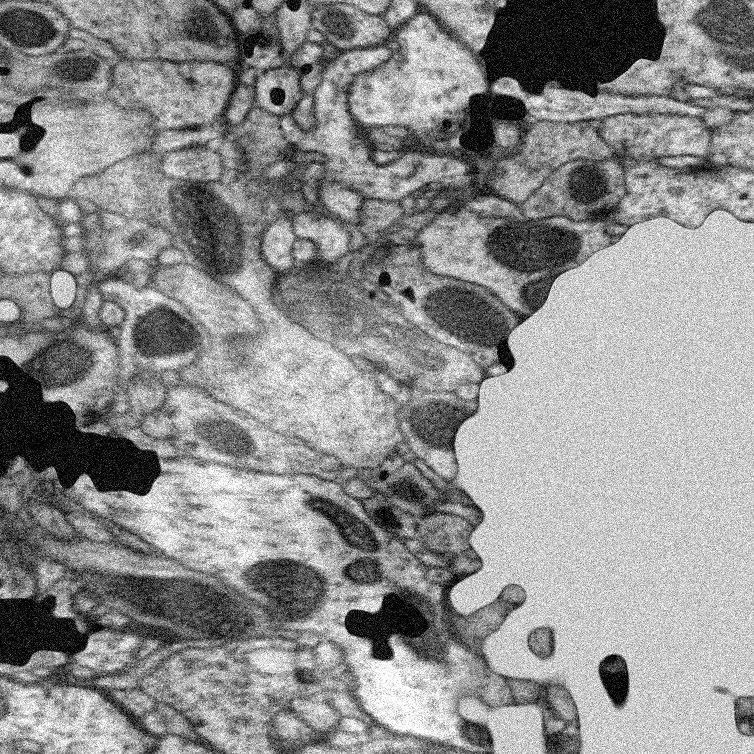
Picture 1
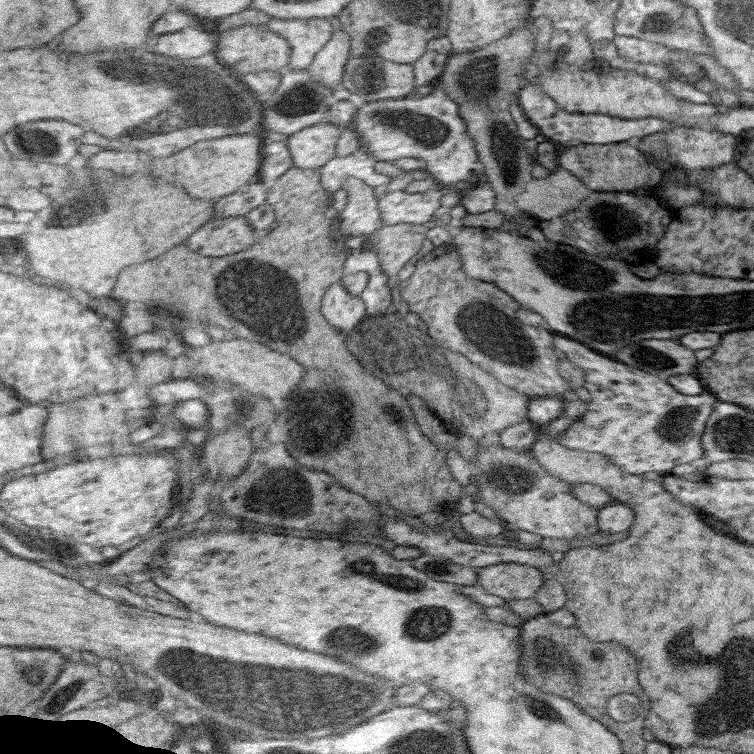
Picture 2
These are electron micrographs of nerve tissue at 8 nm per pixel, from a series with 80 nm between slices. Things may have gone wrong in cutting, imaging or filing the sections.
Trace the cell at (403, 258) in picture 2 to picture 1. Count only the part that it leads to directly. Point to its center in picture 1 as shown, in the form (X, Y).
(380, 215)

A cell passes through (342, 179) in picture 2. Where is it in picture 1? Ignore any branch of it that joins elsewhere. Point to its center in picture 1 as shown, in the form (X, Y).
(349, 159)

